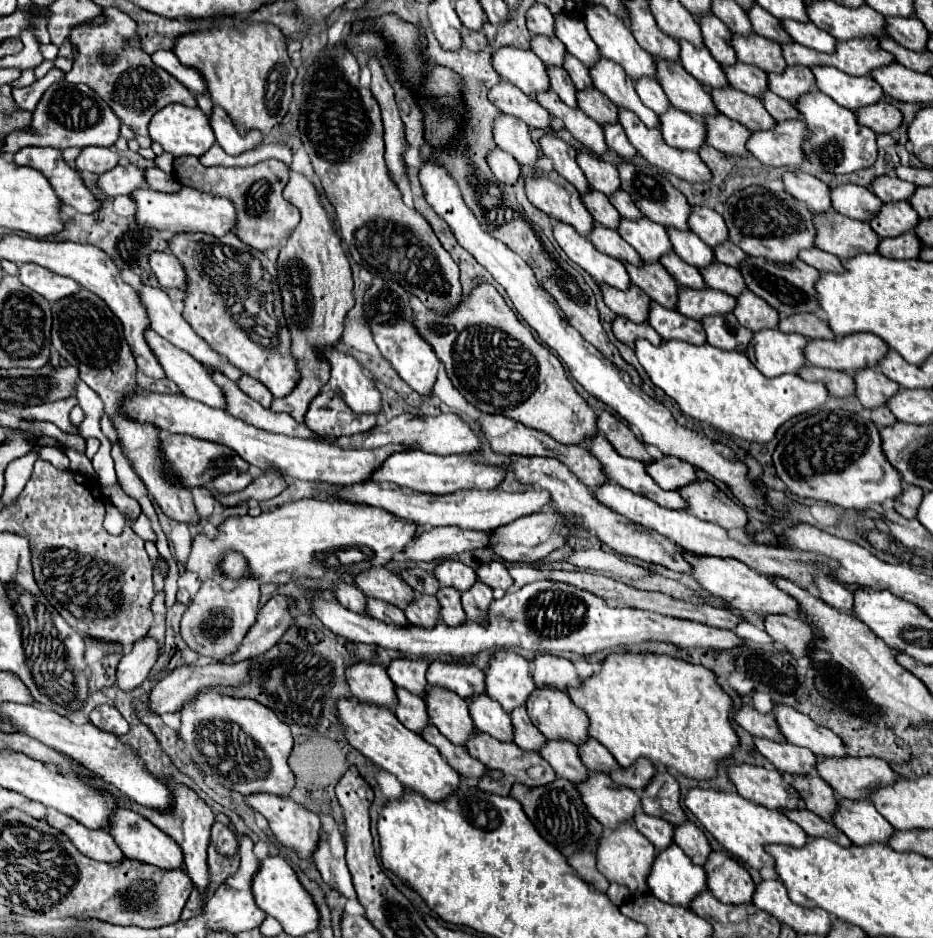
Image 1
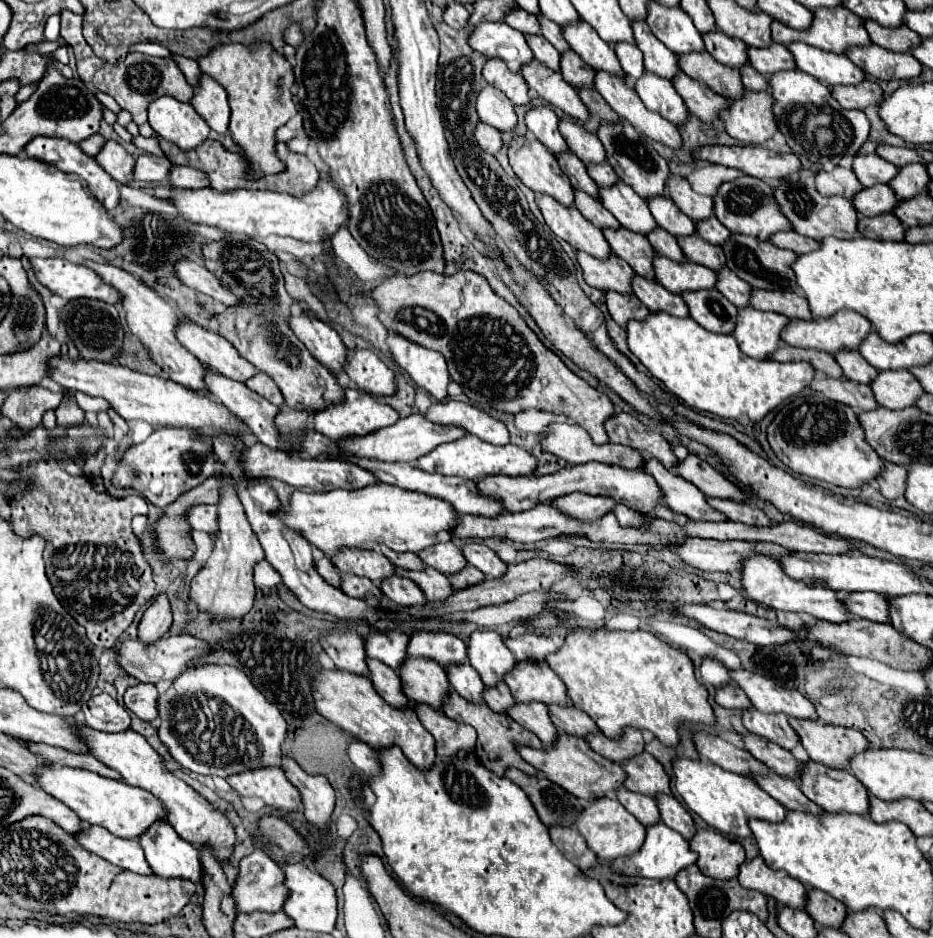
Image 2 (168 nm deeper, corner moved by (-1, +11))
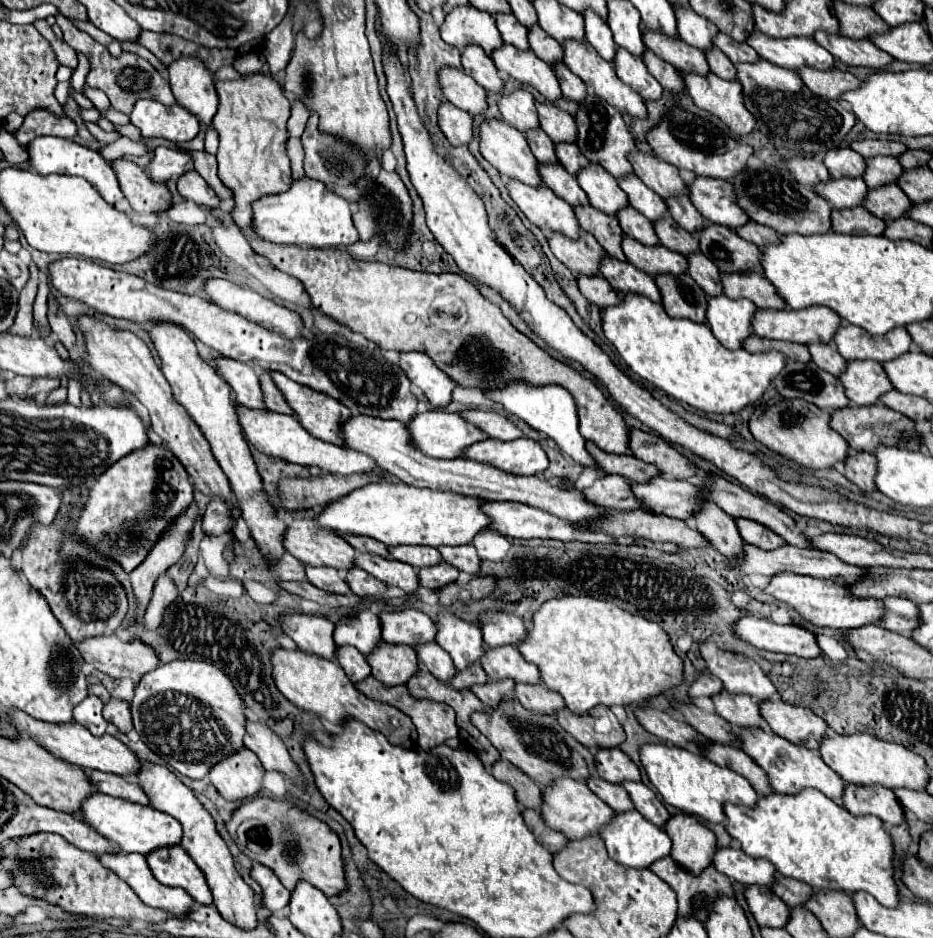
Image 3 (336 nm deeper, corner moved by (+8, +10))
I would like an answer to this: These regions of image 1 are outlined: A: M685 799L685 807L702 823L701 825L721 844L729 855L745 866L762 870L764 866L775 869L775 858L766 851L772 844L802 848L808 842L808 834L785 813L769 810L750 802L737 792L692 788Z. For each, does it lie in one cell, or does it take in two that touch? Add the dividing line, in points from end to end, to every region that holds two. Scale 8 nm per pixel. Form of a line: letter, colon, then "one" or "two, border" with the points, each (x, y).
A: one

